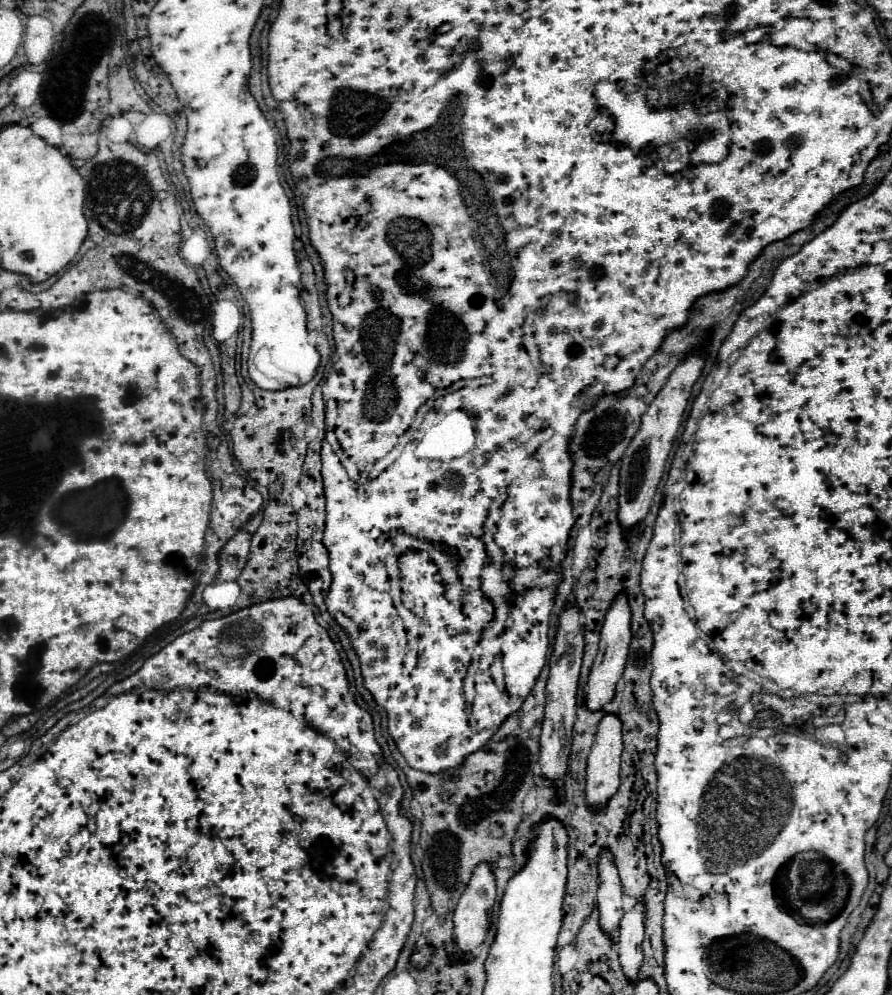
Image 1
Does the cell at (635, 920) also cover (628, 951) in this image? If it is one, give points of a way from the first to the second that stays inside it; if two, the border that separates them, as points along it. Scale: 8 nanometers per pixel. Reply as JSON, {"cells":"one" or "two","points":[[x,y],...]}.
{"cells":"one","points":[[627,936]]}

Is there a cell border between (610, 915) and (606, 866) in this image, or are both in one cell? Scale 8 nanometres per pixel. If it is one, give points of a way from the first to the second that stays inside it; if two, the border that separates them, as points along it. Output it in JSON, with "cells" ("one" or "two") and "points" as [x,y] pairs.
{"cells":"one","points":[[607,891]]}

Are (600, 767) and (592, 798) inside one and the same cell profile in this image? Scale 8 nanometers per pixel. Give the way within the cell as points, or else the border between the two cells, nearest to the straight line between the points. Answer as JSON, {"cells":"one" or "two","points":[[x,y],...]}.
{"cells":"one","points":[[590,790]]}

